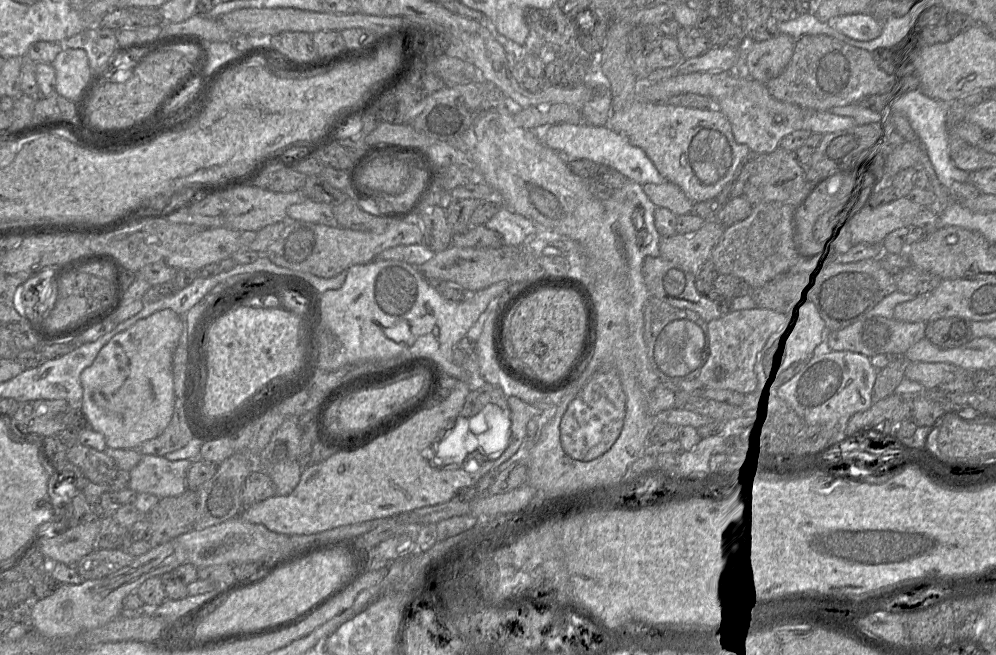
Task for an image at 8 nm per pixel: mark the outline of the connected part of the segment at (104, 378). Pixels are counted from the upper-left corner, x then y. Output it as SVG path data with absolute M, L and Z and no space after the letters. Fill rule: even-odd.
M170 309L157 311L112 337L101 348L93 363L82 371L81 409L88 419L88 426L104 436L107 447L134 449L159 436L171 421L175 409L172 357L181 333L181 316Z

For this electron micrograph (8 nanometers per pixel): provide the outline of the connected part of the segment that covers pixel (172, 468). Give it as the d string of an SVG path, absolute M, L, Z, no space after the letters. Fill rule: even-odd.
M142 455L139 463L129 471L128 488L136 493L149 493L157 498L178 496L187 490L186 473L192 460L169 461L164 456Z

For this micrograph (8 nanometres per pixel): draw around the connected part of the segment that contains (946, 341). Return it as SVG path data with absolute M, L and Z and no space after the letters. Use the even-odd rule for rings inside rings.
M957 317L927 322L925 338L940 349L960 347L974 339L971 322Z

